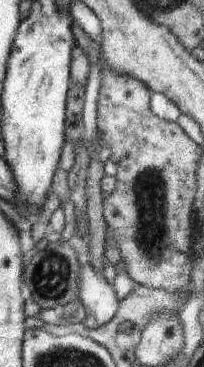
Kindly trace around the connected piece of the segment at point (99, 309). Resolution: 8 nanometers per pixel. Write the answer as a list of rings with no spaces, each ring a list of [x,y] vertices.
[[[90,263],[84,264],[79,270],[79,294],[81,305],[88,313],[88,322],[94,327],[102,327],[116,315],[118,300],[116,293],[111,289],[105,277],[99,276],[91,267]]]

